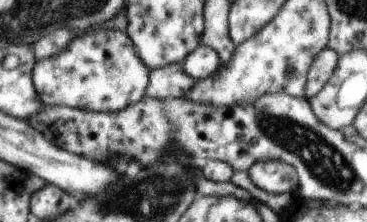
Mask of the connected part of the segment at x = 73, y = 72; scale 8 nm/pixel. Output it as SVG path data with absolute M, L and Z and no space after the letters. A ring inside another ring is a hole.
M90 29L69 44L53 60L39 59L32 72L37 94L45 106L63 106L85 111L115 113L147 97L151 71L137 55L126 31Z

